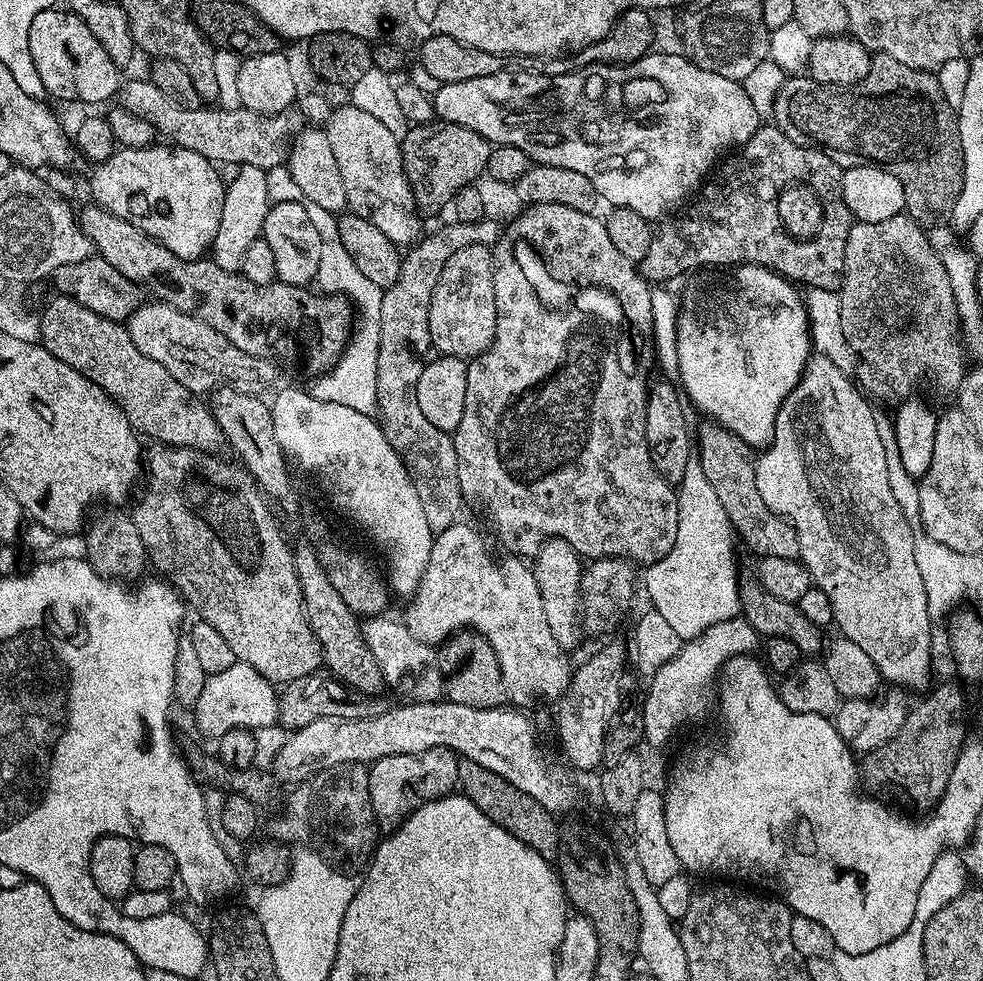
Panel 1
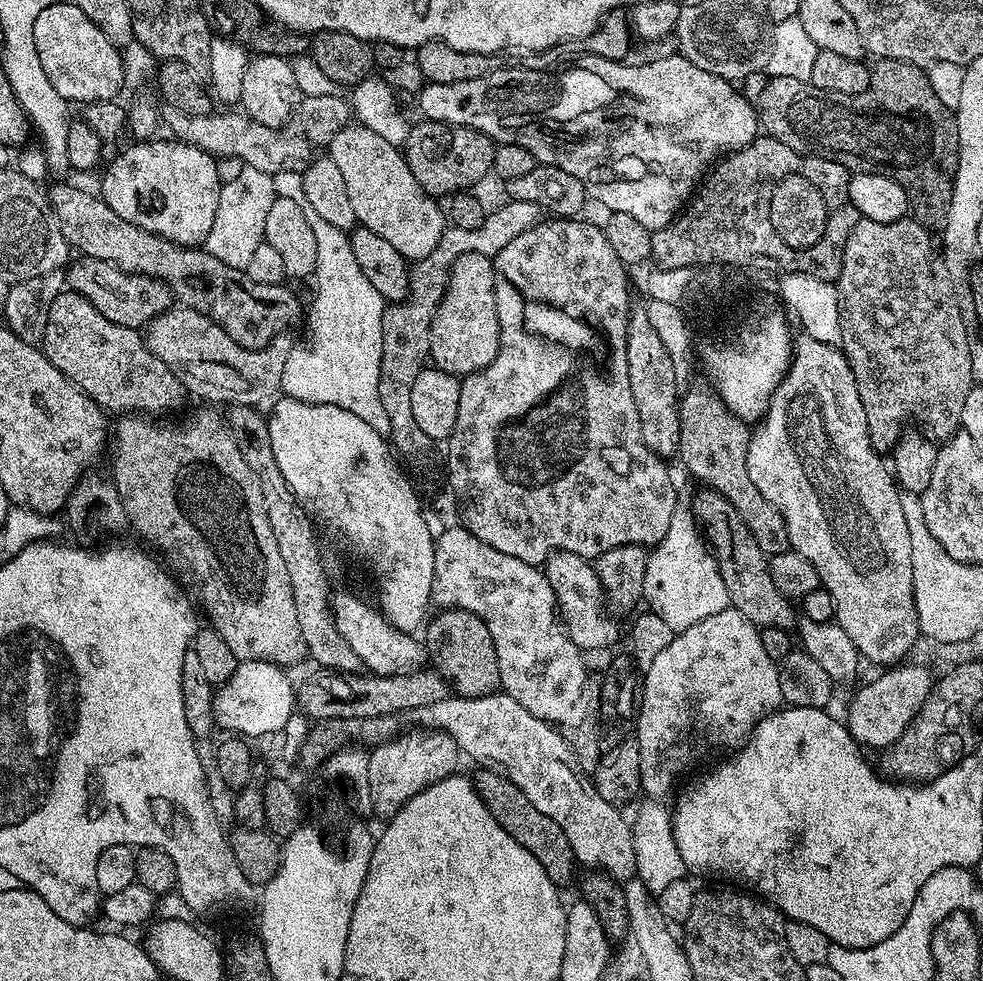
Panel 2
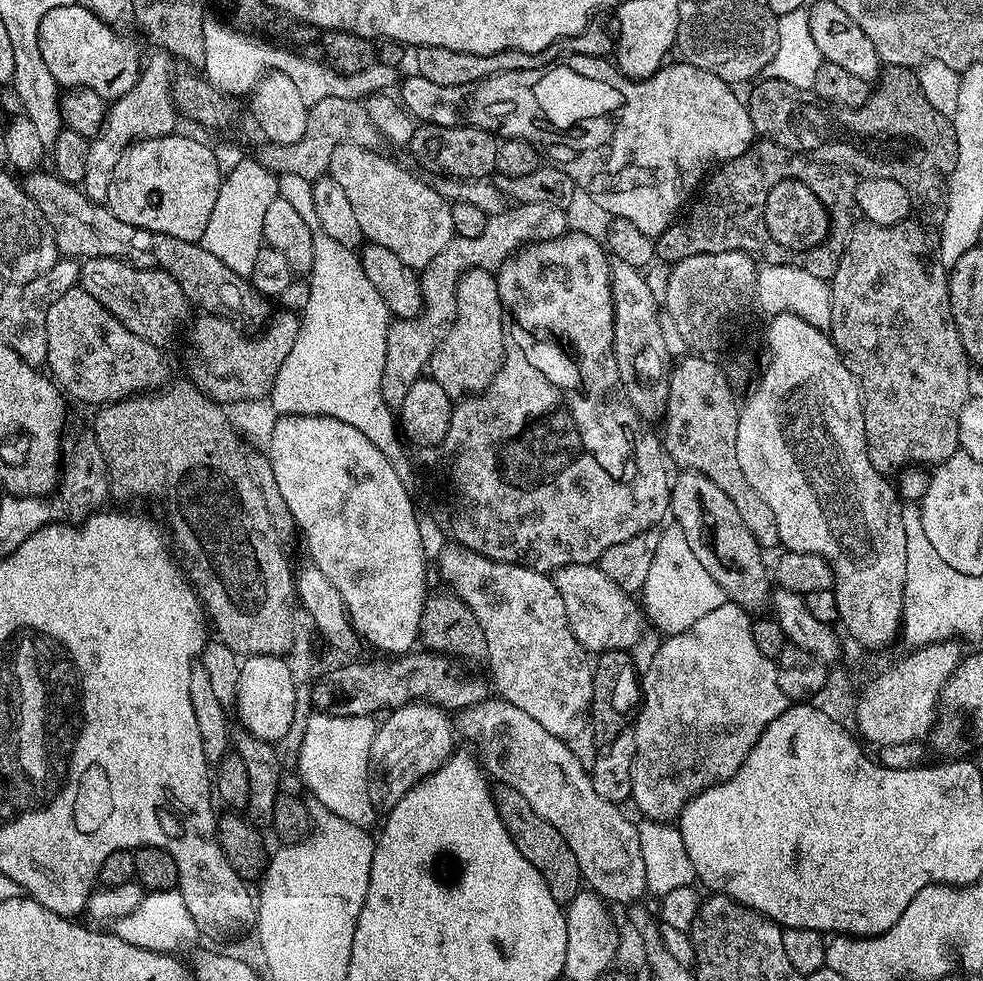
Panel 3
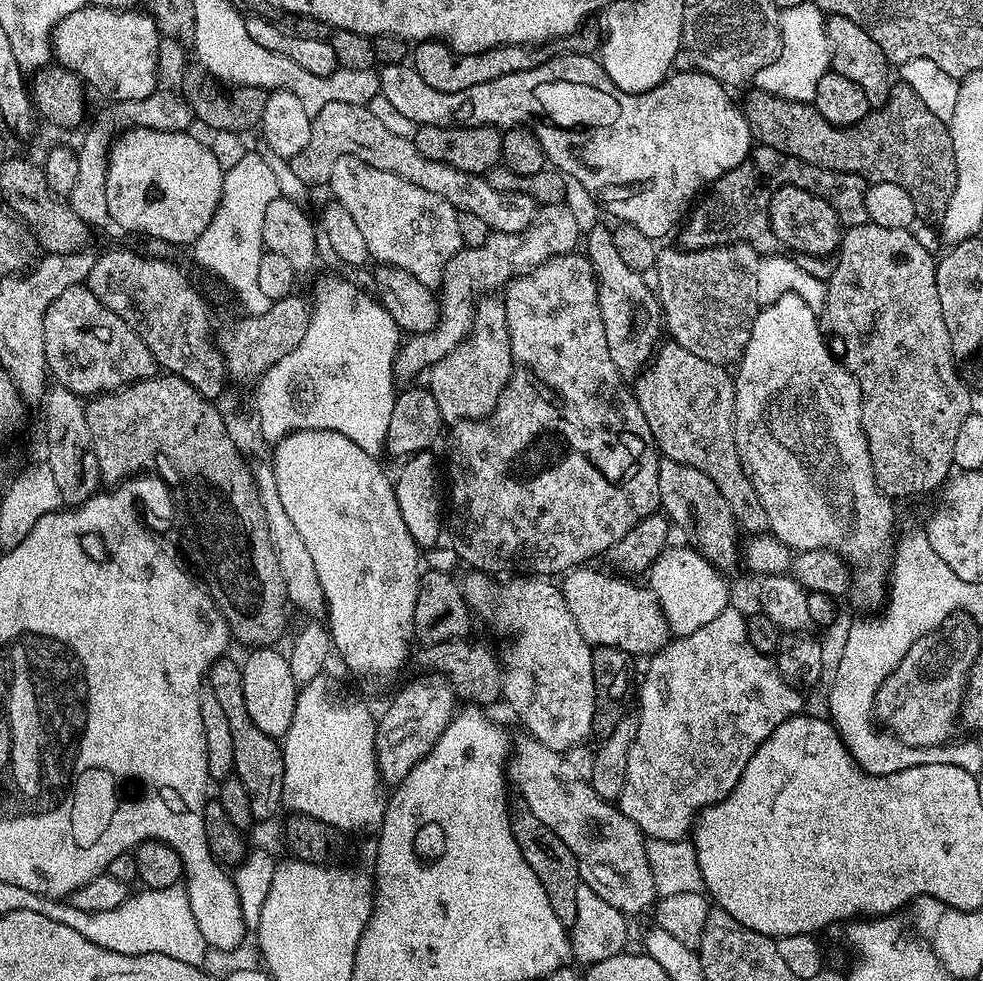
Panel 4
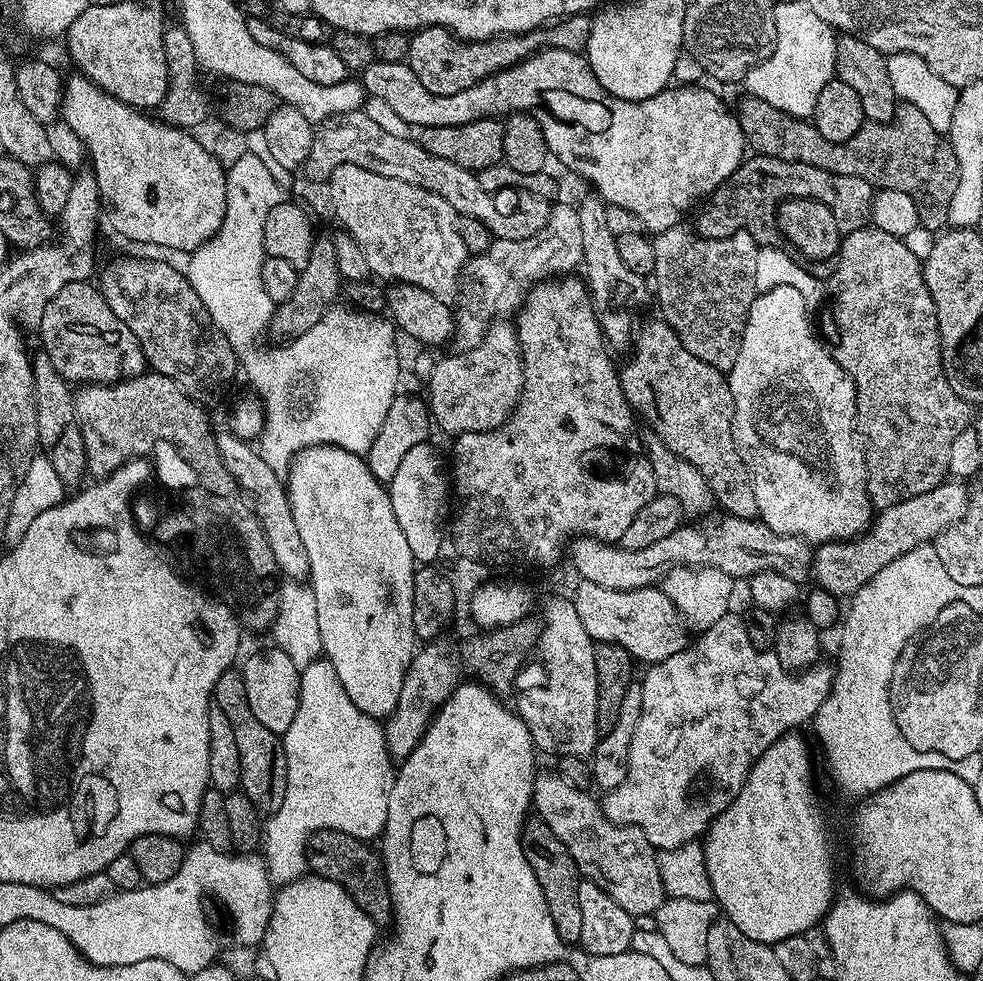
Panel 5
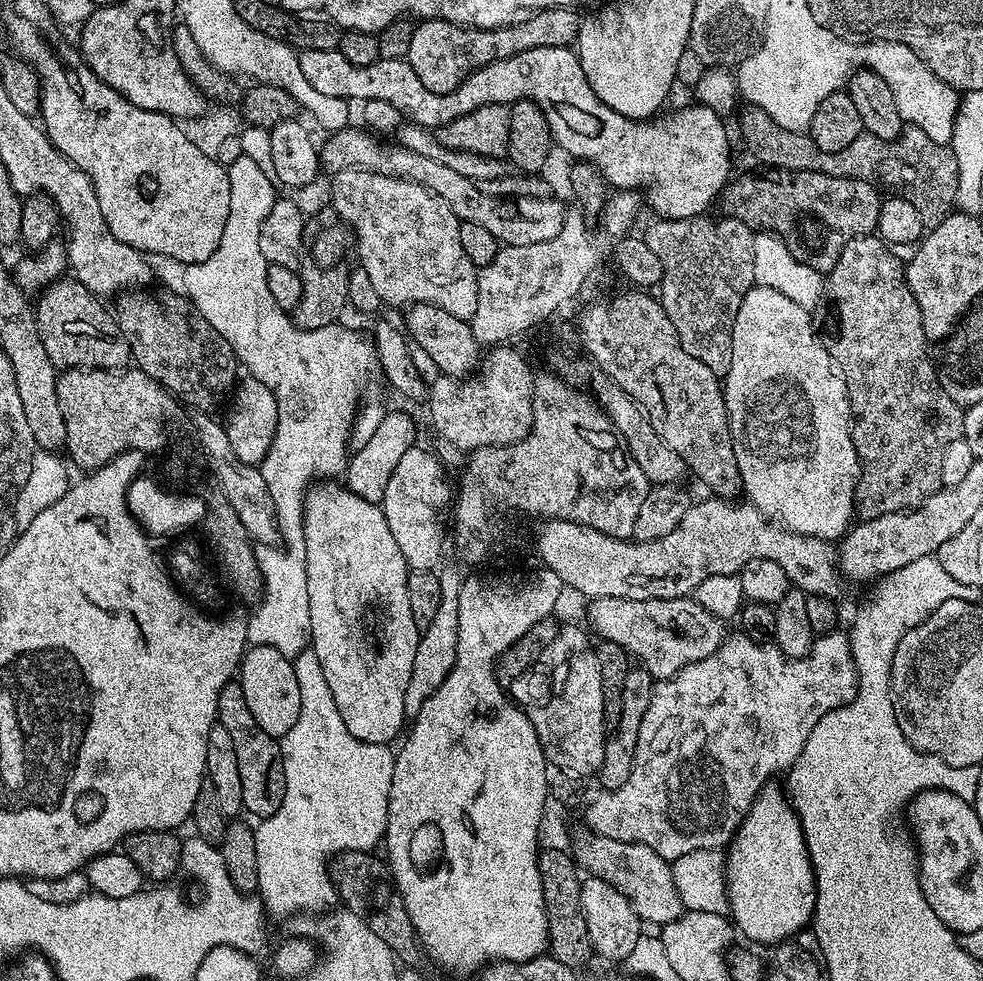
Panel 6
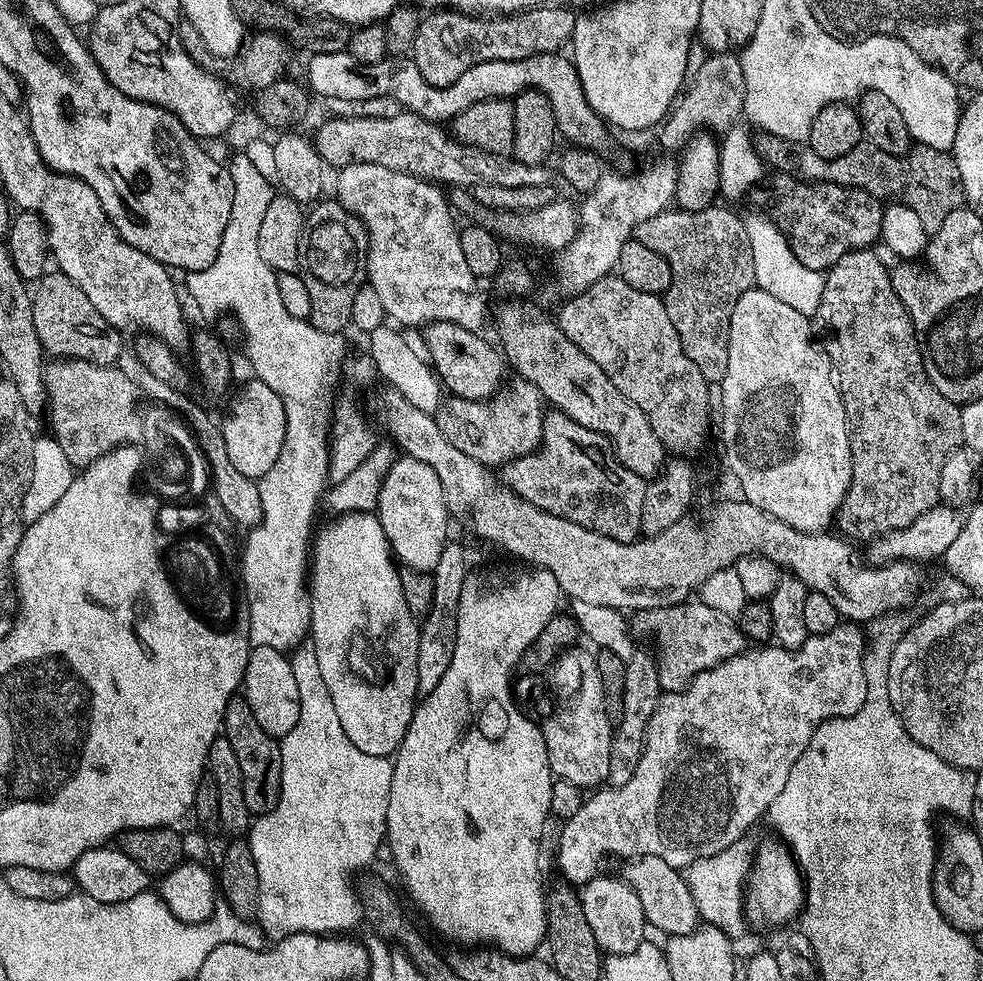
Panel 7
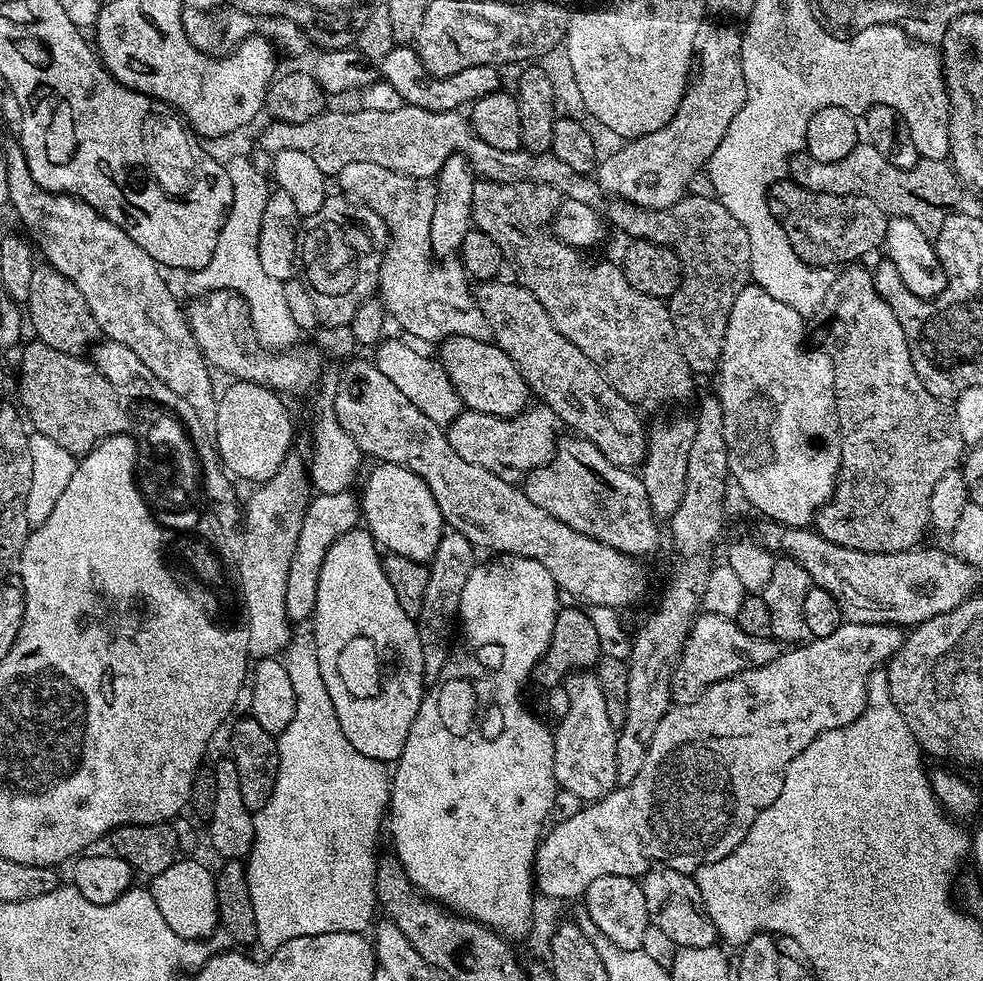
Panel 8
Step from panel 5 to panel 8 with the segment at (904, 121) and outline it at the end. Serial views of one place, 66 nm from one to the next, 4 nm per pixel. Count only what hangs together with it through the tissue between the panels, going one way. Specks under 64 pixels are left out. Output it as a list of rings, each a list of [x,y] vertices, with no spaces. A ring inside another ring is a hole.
[[[867,142],[857,144],[846,158],[838,158],[838,162],[818,162],[818,158],[806,150],[795,152],[788,160],[788,176],[808,191],[870,198],[870,202],[877,204],[889,217],[910,218],[910,222],[930,238],[936,237],[946,218],[953,215],[962,191],[960,180],[948,160],[921,158],[912,168],[899,168],[890,166],[890,162]]]

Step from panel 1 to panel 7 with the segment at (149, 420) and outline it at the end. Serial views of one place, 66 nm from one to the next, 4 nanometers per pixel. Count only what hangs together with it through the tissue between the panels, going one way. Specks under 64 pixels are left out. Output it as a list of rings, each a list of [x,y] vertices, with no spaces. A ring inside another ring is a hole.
[[[52,270],[40,277],[35,288],[31,293],[34,328],[49,357],[85,360],[91,364],[109,366],[119,361],[122,355],[120,329],[110,326],[110,322],[106,322],[106,318],[102,318],[102,314],[94,310],[90,298],[86,298],[86,294],[82,294],[82,290],[78,290],[78,286],[70,282],[70,278],[63,276],[59,270]]]

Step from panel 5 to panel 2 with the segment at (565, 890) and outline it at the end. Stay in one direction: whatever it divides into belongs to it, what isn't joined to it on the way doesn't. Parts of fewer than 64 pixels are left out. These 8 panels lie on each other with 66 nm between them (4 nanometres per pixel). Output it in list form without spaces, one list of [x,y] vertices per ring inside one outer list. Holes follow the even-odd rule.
[[[480,770],[477,773],[477,776],[471,777],[472,785],[476,787],[478,798],[482,798],[490,814],[494,814],[494,822],[498,822],[498,826],[502,826],[502,830],[506,830],[506,834],[510,834],[510,838],[518,842],[518,846],[526,846],[526,850],[530,850],[530,854],[538,858],[538,863],[542,865],[542,870],[546,870],[546,878],[550,878],[550,882],[558,886],[570,883],[572,875],[578,871],[578,865],[566,834],[562,834],[562,826],[558,826],[554,818],[546,818],[541,812],[534,810],[534,806],[530,806],[530,798],[526,798],[526,794],[518,790],[518,786],[514,786],[497,772]]]

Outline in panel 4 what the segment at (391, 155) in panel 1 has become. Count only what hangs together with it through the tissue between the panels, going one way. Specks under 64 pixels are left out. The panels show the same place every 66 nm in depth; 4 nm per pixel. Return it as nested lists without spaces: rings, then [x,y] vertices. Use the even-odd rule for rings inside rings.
[[[343,156],[338,158],[338,162],[334,162],[334,170],[330,173],[327,187],[332,188],[333,194],[336,195],[333,196],[335,203],[346,206],[346,214],[351,214],[354,217],[354,223],[358,225],[358,230],[362,233],[362,239],[366,241],[369,257],[373,261],[398,266],[402,270],[406,270],[406,274],[414,274],[414,278],[418,278],[418,282],[422,282],[428,288],[435,289],[439,285],[450,258],[454,258],[454,254],[460,251],[462,247],[458,234],[458,213],[454,206],[450,206],[450,202],[446,202],[446,198],[438,198],[438,194],[430,194],[430,190],[422,190],[422,186],[414,186],[414,182],[406,182],[402,178],[398,178],[398,174],[386,174],[386,170],[378,170],[374,166],[362,162],[357,156]]]

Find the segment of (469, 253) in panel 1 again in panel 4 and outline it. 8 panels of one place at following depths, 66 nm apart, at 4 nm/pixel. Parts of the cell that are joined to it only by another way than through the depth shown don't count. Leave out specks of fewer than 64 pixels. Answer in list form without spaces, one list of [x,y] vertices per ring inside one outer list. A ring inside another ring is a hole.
[[[488,294],[475,305],[471,334],[457,344],[453,352],[446,354],[446,358],[433,364],[427,376],[426,387],[434,394],[440,419],[445,425],[455,426],[462,420],[482,420],[491,416],[500,395],[512,380],[512,347],[503,299]]]

